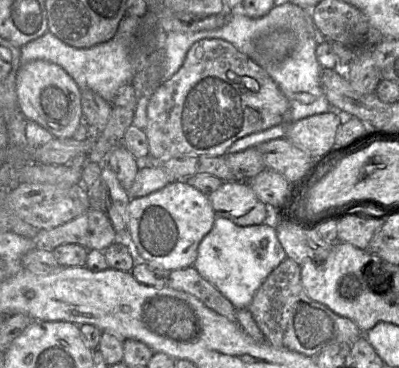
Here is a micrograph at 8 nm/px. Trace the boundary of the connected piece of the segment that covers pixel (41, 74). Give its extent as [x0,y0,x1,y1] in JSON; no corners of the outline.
[16,60,84,138]

